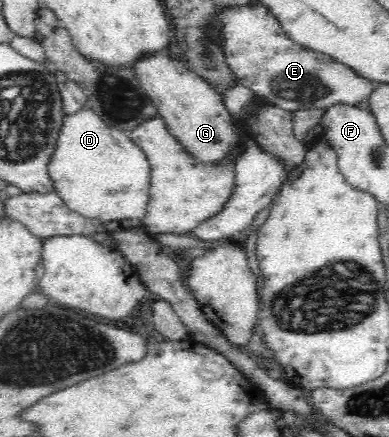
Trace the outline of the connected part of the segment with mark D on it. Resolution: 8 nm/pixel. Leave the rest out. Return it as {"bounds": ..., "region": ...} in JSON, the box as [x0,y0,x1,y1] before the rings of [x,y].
{"bounds":[48,108,151,231],"region":[[[82,108],[64,118],[48,165],[55,191],[70,210],[118,224],[115,231],[140,226],[149,200],[151,164],[126,132],[107,125],[94,110]]]}

